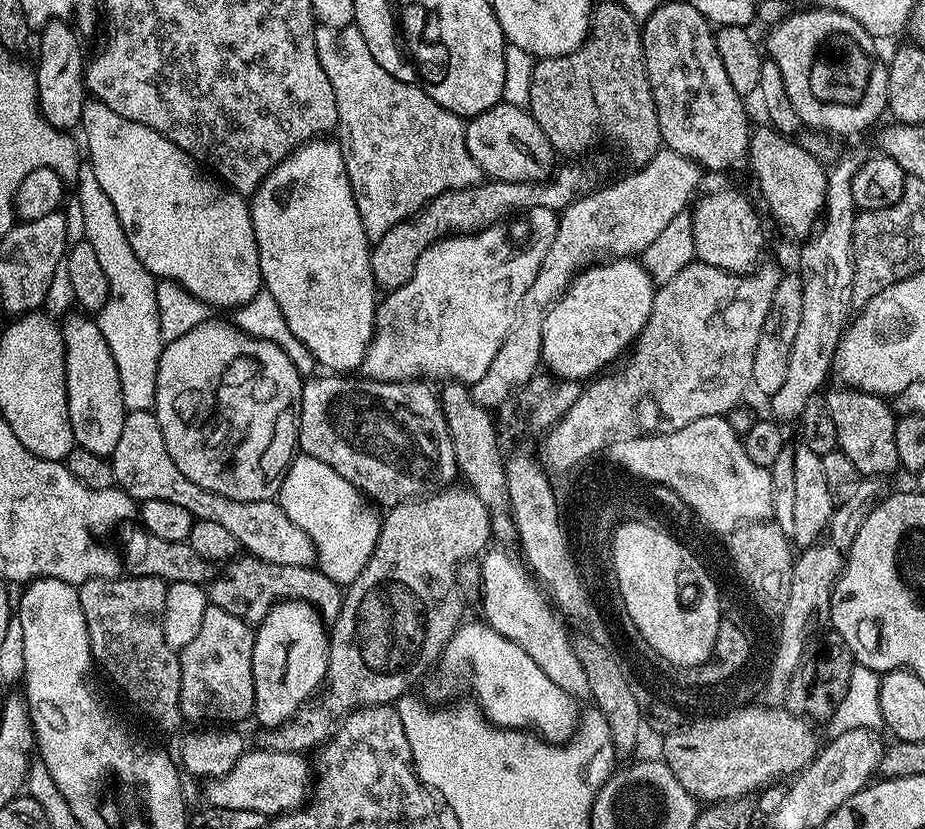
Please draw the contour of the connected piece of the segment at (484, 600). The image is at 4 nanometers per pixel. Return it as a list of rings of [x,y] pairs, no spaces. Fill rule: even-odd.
[[[508,552],[483,553],[480,564],[480,604],[484,607],[483,619],[502,638],[510,638],[534,662],[538,662],[538,670],[550,678],[562,690],[566,690],[574,698],[587,697],[589,695],[588,683],[586,682],[586,670],[578,658],[572,642],[568,642],[568,636],[564,633],[562,625],[556,621],[553,607],[545,598],[545,595],[533,584],[525,569],[512,561]]]

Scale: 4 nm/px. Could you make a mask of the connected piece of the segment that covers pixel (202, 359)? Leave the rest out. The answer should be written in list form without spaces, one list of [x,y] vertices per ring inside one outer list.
[[[205,318],[198,324],[192,326],[190,331],[167,341],[162,351],[160,351],[160,361],[158,362],[158,380],[156,382],[156,421],[162,430],[162,442],[166,442],[166,454],[174,458],[174,466],[190,478],[197,486],[202,486],[202,490],[210,490],[214,494],[222,494],[222,498],[234,498],[238,502],[247,500],[271,500],[279,497],[280,484],[284,480],[284,473],[288,470],[288,465],[294,459],[297,451],[296,442],[296,421],[298,419],[298,409],[300,406],[300,392],[304,388],[304,380],[299,370],[290,362],[290,358],[272,341],[262,338],[248,336],[240,331],[232,322],[223,324],[220,320]]]

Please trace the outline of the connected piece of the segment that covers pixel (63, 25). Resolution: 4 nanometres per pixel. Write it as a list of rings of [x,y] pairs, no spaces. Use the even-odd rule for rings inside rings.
[[[67,19],[51,20],[49,24],[39,29],[38,36],[40,36],[40,57],[37,58],[36,64],[34,63],[34,71],[36,100],[40,104],[40,113],[51,127],[61,130],[75,129],[82,118],[86,99],[84,87],[86,55],[84,56],[84,48],[80,45],[81,37]]]

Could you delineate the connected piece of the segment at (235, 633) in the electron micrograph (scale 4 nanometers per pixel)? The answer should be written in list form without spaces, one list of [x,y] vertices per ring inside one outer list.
[[[209,607],[206,614],[202,614],[202,627],[198,630],[198,635],[190,641],[190,646],[179,649],[180,669],[182,670],[182,690],[180,691],[180,714],[185,721],[188,720],[204,720],[200,722],[215,722],[220,726],[236,726],[239,720],[244,720],[253,715],[256,711],[256,703],[254,702],[254,642],[256,634],[253,625],[247,624],[240,618],[234,618],[234,614],[230,614],[230,610],[225,608]]]

